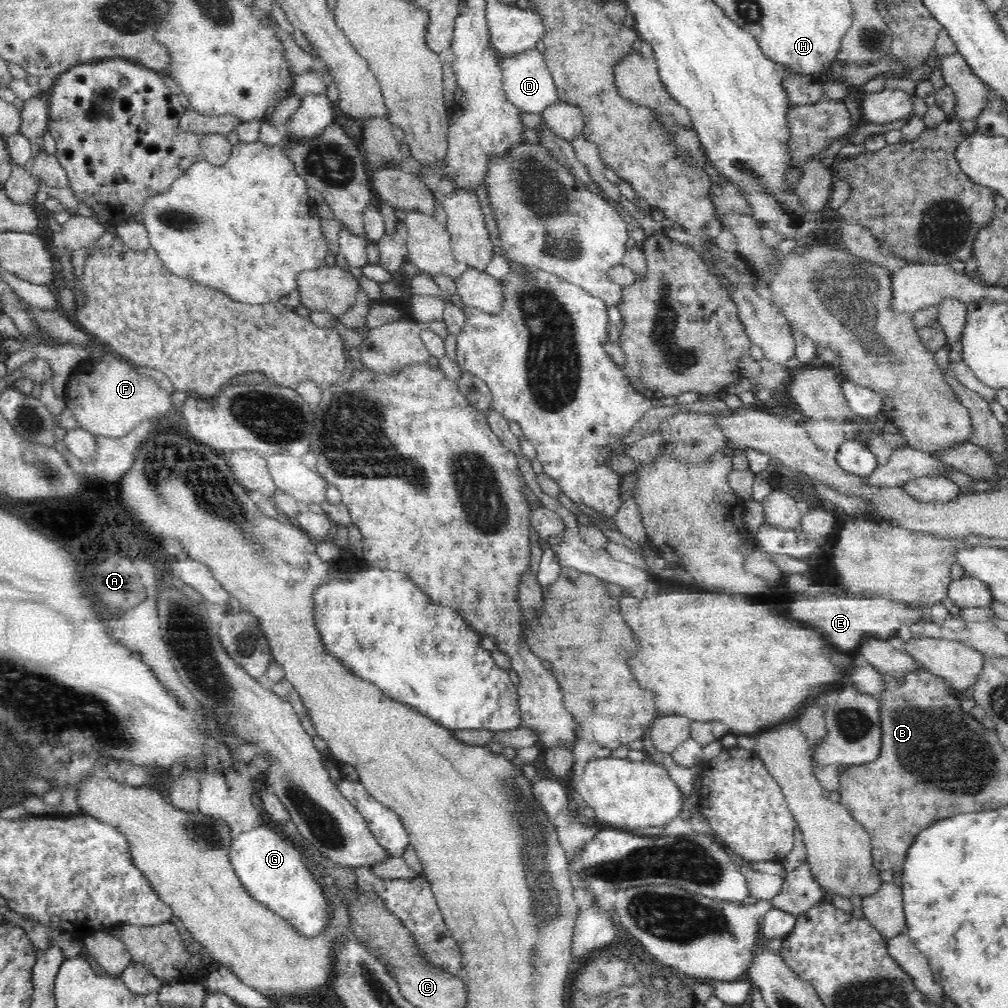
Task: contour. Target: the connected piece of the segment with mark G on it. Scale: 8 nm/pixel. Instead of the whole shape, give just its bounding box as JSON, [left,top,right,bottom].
[229,824,330,936]

